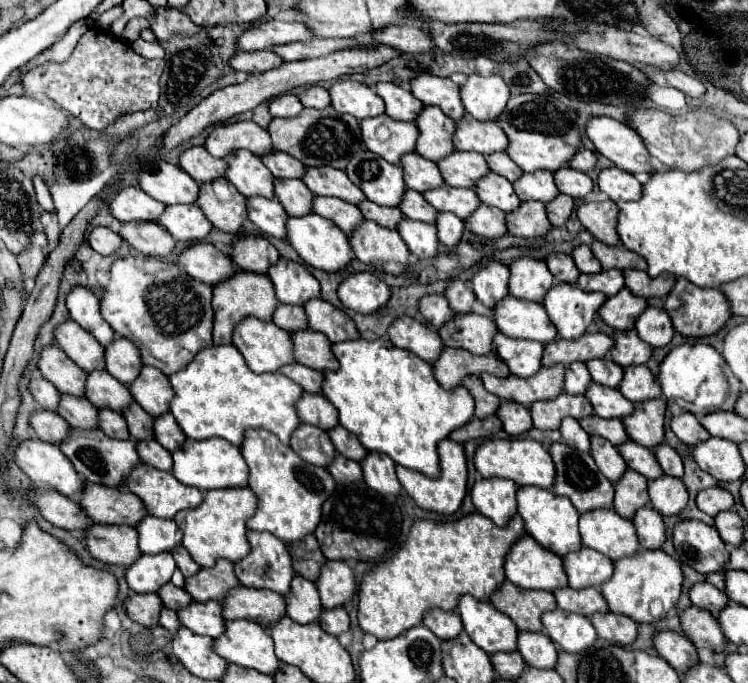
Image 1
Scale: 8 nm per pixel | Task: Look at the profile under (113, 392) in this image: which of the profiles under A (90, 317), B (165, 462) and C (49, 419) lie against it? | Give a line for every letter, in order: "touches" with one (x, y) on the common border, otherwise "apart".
A: apart
B: apart
C: apart

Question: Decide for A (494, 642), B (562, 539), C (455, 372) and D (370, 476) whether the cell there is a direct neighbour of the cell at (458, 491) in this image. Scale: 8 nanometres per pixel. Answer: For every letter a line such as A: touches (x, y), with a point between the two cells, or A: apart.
A: apart
B: apart
C: apart
D: touches (398, 478)

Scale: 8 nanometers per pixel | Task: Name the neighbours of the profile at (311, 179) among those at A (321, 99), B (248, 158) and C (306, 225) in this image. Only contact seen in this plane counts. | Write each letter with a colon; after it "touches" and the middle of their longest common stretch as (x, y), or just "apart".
A: apart
B: apart
C: apart

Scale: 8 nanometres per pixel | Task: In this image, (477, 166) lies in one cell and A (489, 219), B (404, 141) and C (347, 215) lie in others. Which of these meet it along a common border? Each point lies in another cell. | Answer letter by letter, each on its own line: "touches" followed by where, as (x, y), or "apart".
A: apart
B: apart
C: apart

